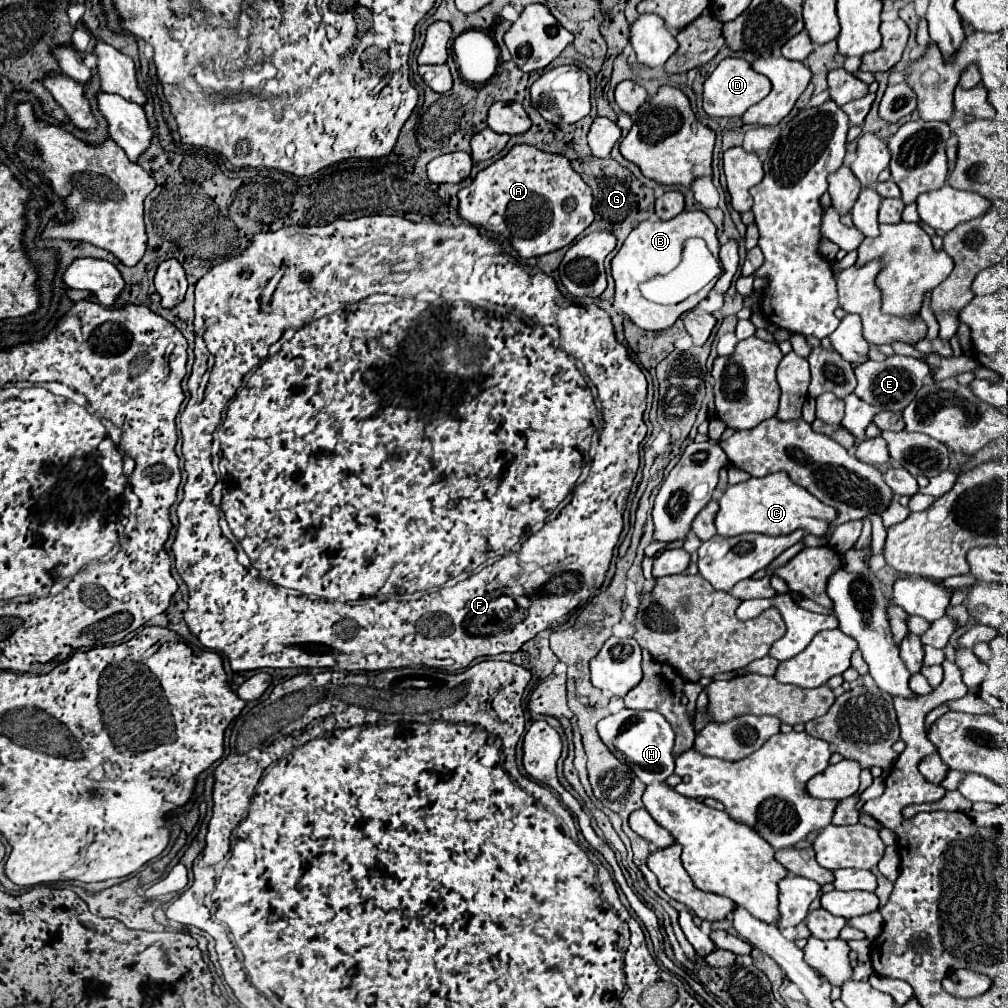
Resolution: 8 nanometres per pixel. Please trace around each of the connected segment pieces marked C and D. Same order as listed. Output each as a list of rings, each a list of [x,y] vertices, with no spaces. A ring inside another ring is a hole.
[[[786,472],[770,474],[764,478],[750,478],[746,482],[728,486],[718,500],[716,528],[720,536],[736,536],[746,532],[760,534],[790,534],[796,528],[804,528],[810,534],[822,536],[830,530],[830,520],[834,520],[836,510],[816,500],[808,490],[794,484]]]
[[[726,58],[704,82],[704,110],[710,116],[742,116],[750,106],[764,100],[770,92],[770,80],[750,68],[742,58]]]

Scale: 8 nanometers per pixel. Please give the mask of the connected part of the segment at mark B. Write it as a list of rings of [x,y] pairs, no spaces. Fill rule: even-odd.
[[[696,210],[696,212],[682,212],[678,214],[676,218],[670,218],[670,220],[646,220],[646,222],[640,222],[632,232],[630,236],[626,238],[626,242],[622,244],[622,248],[618,250],[618,254],[614,256],[612,260],[612,276],[614,276],[614,282],[616,282],[616,294],[614,294],[614,302],[618,304],[618,308],[630,316],[630,320],[640,326],[642,330],[666,330],[670,328],[684,312],[692,310],[700,300],[704,300],[708,296],[708,292],[712,290],[714,282],[710,282],[702,292],[694,294],[690,298],[690,304],[688,302],[678,302],[678,304],[672,304],[672,306],[664,306],[664,304],[654,304],[646,298],[642,298],[642,294],[638,292],[638,284],[648,280],[650,276],[656,276],[656,274],[666,274],[670,272],[678,262],[680,262],[680,252],[682,252],[682,242],[692,238],[692,236],[698,236],[702,238],[710,252],[714,256],[718,256],[718,238],[716,238],[716,226],[712,224],[712,220]]]

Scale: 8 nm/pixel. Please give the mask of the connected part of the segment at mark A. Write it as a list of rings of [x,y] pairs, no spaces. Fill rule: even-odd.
[[[526,144],[514,146],[504,158],[496,160],[494,164],[478,172],[474,182],[458,192],[458,198],[460,198],[460,216],[464,220],[510,240],[510,244],[520,254],[520,258],[544,256],[548,252],[554,252],[572,244],[594,220],[592,190],[580,178],[580,174],[572,170],[566,156],[548,154]]]

